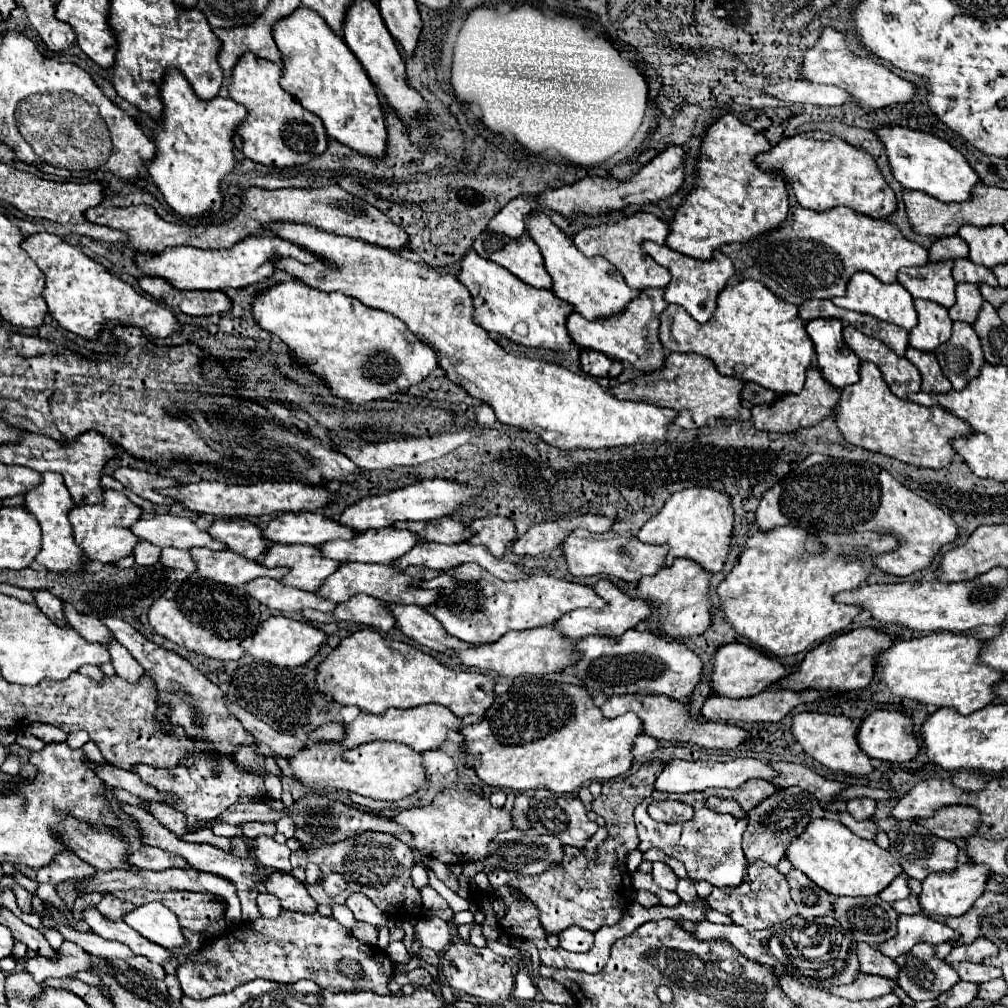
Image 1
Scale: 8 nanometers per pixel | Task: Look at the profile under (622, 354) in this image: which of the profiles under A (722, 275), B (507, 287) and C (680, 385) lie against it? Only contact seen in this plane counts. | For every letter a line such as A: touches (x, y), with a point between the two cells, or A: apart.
A: touches (663, 297)
B: touches (569, 332)
C: touches (658, 369)

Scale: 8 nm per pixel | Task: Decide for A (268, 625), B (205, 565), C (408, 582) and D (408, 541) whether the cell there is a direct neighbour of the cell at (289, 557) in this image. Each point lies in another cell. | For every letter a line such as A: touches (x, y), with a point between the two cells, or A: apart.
A: apart
B: touches (274, 567)
C: touches (327, 577)
D: touches (327, 557)

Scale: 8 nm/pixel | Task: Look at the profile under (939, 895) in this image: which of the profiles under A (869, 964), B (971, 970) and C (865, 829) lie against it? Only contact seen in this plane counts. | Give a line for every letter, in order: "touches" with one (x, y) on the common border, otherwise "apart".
A: apart
B: apart
C: apart

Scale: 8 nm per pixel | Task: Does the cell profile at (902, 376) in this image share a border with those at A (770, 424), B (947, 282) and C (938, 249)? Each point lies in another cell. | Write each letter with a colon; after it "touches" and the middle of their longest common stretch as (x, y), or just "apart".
A: apart
B: apart
C: apart

